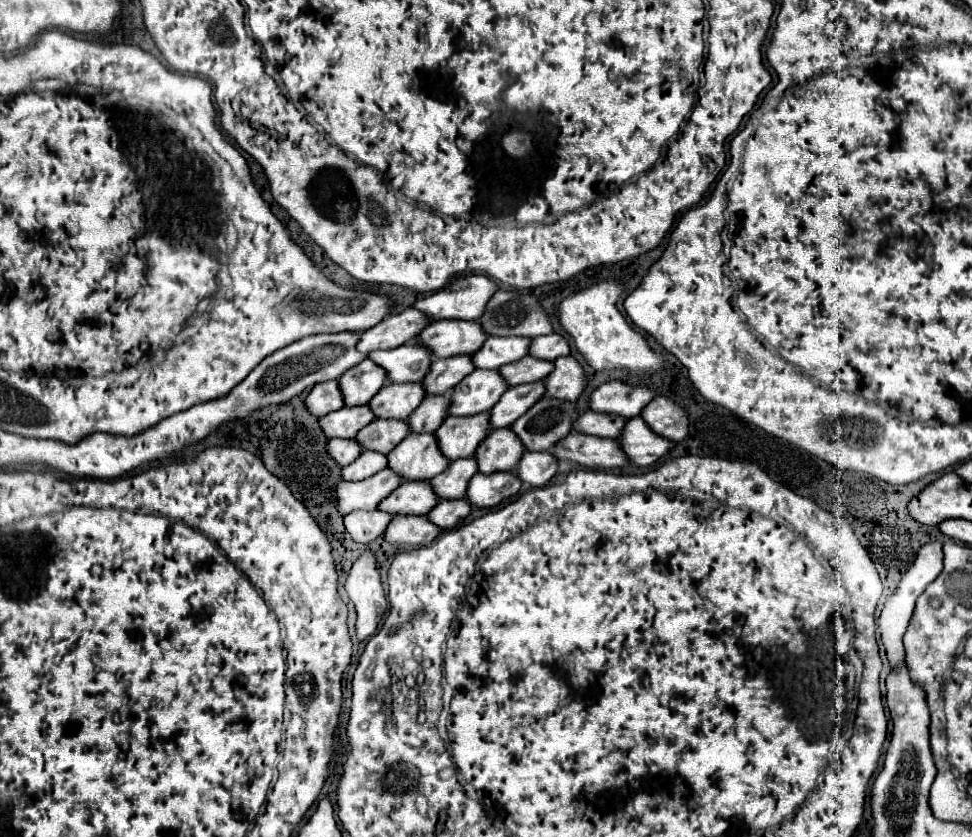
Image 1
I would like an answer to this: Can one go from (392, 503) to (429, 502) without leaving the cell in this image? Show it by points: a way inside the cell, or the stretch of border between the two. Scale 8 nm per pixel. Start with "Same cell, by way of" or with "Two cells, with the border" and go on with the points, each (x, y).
Same cell, by way of (410, 502)

